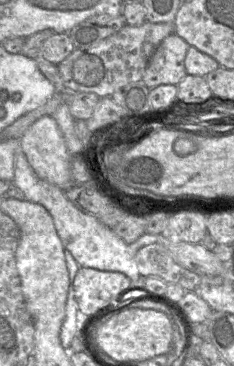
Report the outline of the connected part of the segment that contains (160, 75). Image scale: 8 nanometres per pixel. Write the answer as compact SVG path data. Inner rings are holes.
M175 32L165 37L148 62L143 83L148 88L161 84L177 85L187 75L185 57L189 47Z

